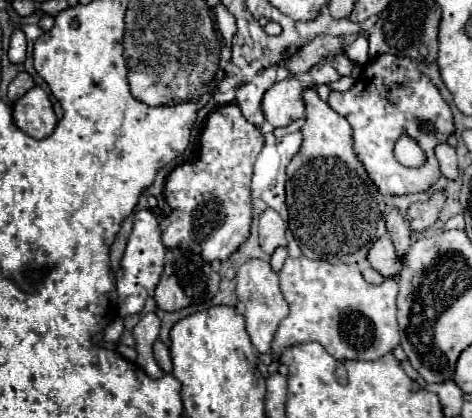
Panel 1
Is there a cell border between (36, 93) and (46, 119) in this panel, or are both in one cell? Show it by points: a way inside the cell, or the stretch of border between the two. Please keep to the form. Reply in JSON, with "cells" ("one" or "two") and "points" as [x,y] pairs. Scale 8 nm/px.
{"cells":"one","points":[[38,108]]}

